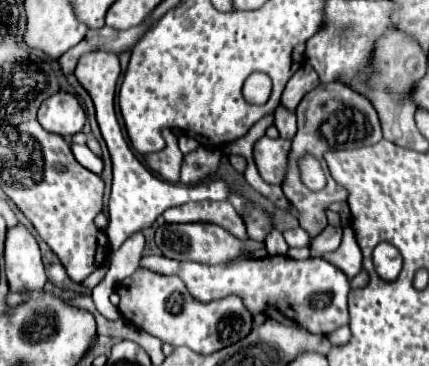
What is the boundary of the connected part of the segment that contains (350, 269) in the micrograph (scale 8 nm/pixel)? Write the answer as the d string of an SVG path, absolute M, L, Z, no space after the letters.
M350 225L343 227L343 237L340 246L332 253L324 255L332 265L340 267L350 279L360 271L362 253Z

